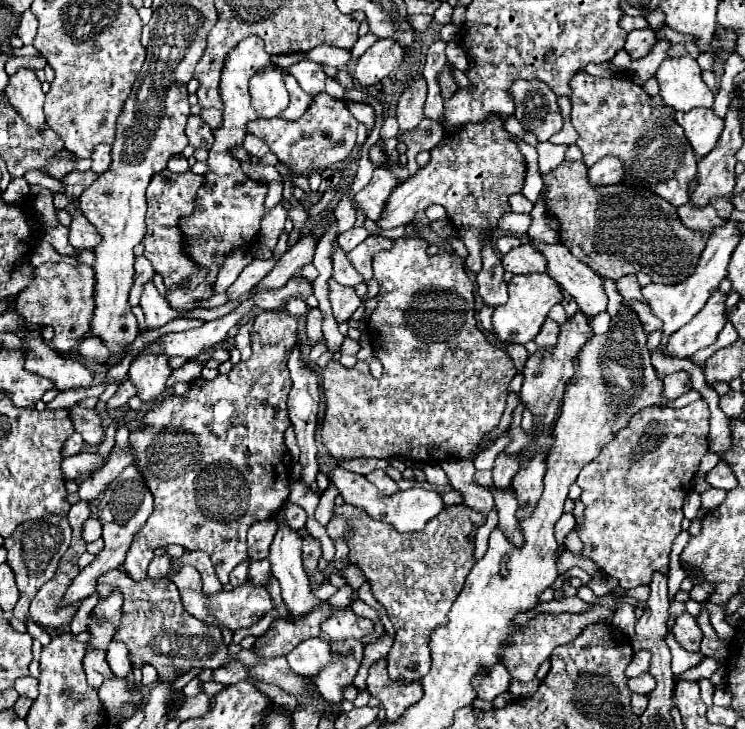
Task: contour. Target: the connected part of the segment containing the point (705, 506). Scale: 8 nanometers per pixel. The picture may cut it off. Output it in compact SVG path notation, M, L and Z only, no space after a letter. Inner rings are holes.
M713 487L704 491L700 494L702 510L705 513L710 512L713 508L717 507L721 504L721 502L723 502L723 500L725 500L726 495L727 491Z

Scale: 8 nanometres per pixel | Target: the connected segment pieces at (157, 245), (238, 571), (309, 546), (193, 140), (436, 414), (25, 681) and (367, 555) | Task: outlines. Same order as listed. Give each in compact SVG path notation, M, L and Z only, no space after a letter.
M163 170L151 180L151 184L147 188L149 208L147 208L147 216L145 216L147 232L141 242L145 246L143 256L149 258L155 272L159 272L163 276L165 286L169 286L169 288L179 286L179 284L199 284L199 280L203 280L203 268L195 266L195 262L181 250L183 236L179 238L179 228L177 228L179 218L191 214L191 208L195 202L195 192L197 192L197 188L201 188L201 184L203 184L203 176L197 176L191 172L173 174L169 170Z
M243 560L233 572L231 572L231 586L241 586L247 582L247 568L249 568L249 560Z
M307 536L303 538L303 564L307 570L315 570L317 568L317 562L321 558L321 546L319 546L319 540Z
M191 114L187 118L187 138L193 148L205 148L205 150L211 148L211 146L205 146L207 142L211 144L211 128L201 120L201 116Z
M401 238L401 240L393 240L393 246L389 250L381 250L373 256L373 272L375 272L375 280L379 282L379 300L375 310L371 312L371 318L367 322L367 336L371 337L371 346L383 366L383 376L377 380L371 376L369 366L363 361L358 361L353 368L344 367L339 361L331 360L323 370L323 392L325 392L325 404L327 404L327 412L325 412L325 420L321 424L321 438L323 444L327 446L329 454L339 462L343 460L353 460L353 458L389 458L389 456L399 456L403 460L411 460L417 464L439 464L443 460L455 460L455 458L467 458L471 454L471 450L477 446L477 442L481 440L481 436L485 436L487 432L491 432L505 410L505 400L507 400L507 386L513 380L513 376L517 374L511 358L505 354L503 348L495 348L493 344L487 342L485 334L477 328L475 324L475 300L473 300L473 282L465 272L465 262L451 252L439 252L435 256L427 254L429 242L425 238Z
M25 676L25 678L19 678L15 680L15 690L21 694L21 696L27 696L31 700L35 700L39 696L39 690L37 690L37 678L31 678L31 676Z
M349 504L335 506L333 512L337 516L343 516L351 528L351 536L347 540L347 544L349 544L347 562L359 566L365 572L375 600L379 600L387 608L389 620L393 622L395 642L387 656L387 672L393 682L409 684L417 676L427 674L429 636L433 634L435 628L445 624L449 608L453 606L455 598L459 596L461 588L465 586L465 578L473 568L473 548L475 548L473 544L469 544L469 532L477 530L485 522L485 518L479 512L471 510L469 506L457 504L457 506L449 506L439 516L435 516L435 520L431 520L431 524L427 524L427 528L423 528L419 532L399 534L389 524L379 524L377 520L371 520L363 510L359 510L355 506L349 506Z

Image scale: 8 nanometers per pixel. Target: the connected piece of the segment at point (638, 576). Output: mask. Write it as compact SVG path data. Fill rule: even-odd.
M697 400L681 410L643 408L629 420L627 428L619 430L603 452L581 470L577 484L583 490L581 500L585 504L585 512L583 522L575 526L575 530L583 542L583 554L591 558L605 574L617 578L621 588L627 590L649 584L655 572L669 572L671 544L681 532L681 506L691 488L691 480L697 474L699 462L707 454L707 434L709 408L705 400Z

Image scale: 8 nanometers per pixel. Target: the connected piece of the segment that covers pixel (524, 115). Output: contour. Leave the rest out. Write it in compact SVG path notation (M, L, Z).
M515 80L509 96L515 100L515 118L527 132L533 132L539 142L547 142L561 130L563 118L557 96L541 80Z

